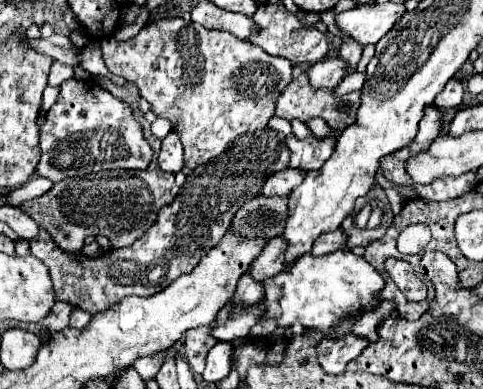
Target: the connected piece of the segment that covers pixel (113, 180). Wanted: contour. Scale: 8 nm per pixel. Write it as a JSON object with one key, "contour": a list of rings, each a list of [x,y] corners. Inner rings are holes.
{"contour":[[[108,78],[98,80],[102,88],[106,88],[112,96],[128,102],[138,118],[138,122],[144,128],[144,136],[150,142],[154,150],[154,160],[148,166],[148,170],[102,170],[90,176],[82,178],[72,178],[72,180],[62,180],[54,184],[44,196],[22,202],[18,208],[26,212],[40,228],[48,230],[52,234],[52,240],[64,250],[64,252],[80,252],[82,242],[86,236],[106,236],[110,240],[112,248],[124,248],[130,246],[140,234],[142,228],[148,228],[154,224],[158,212],[162,206],[168,206],[174,202],[178,194],[178,186],[174,182],[172,172],[160,172],[158,170],[158,152],[160,152],[160,140],[152,136],[150,124],[146,122],[142,110],[140,110],[140,94],[138,88],[132,82],[126,82],[124,86],[116,86]]]}

